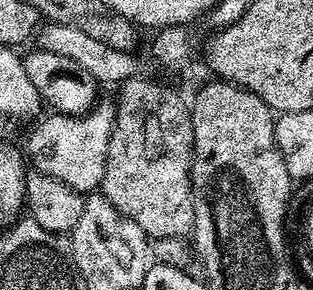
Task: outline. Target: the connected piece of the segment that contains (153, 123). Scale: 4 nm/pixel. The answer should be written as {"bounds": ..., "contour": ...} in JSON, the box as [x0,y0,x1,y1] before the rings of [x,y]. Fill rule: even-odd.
{"bounds":[102,77,194,237],"contour":[[[135,77],[125,79],[117,84],[118,99],[116,98],[116,114],[114,117],[114,128],[112,129],[111,139],[108,141],[106,175],[103,177],[102,187],[108,196],[110,204],[121,213],[128,216],[136,225],[144,229],[147,237],[155,234],[154,227],[158,227],[157,234],[161,237],[183,237],[189,236],[194,229],[194,202],[192,201],[192,185],[190,184],[190,163],[194,160],[194,126],[192,125],[192,116],[190,116],[190,107],[173,91],[170,87],[165,87],[162,83],[157,83],[154,79],[142,79]]]}

